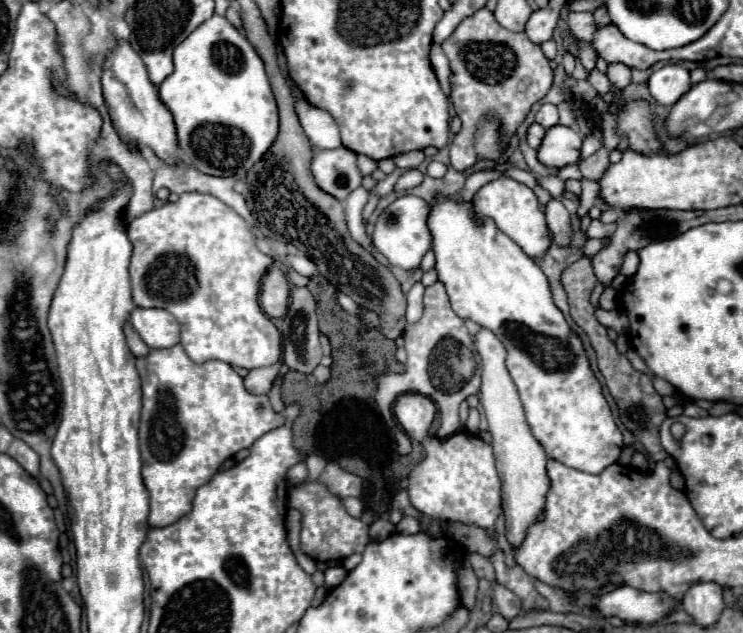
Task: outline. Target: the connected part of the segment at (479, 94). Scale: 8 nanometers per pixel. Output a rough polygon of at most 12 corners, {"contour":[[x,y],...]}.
{"contour":[[487,8],[441,46],[463,122],[451,166],[477,160],[485,118],[507,148],[553,70]]}

